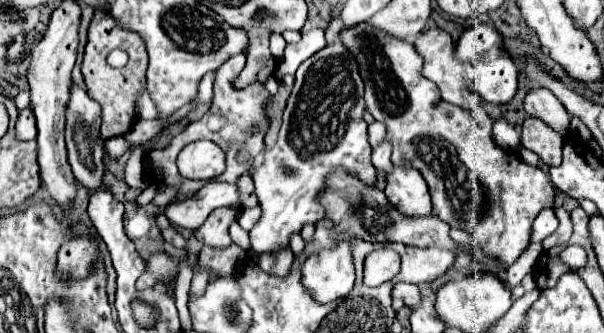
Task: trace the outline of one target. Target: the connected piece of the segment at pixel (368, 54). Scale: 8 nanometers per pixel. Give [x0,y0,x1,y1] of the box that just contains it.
[341,25,555,267]

